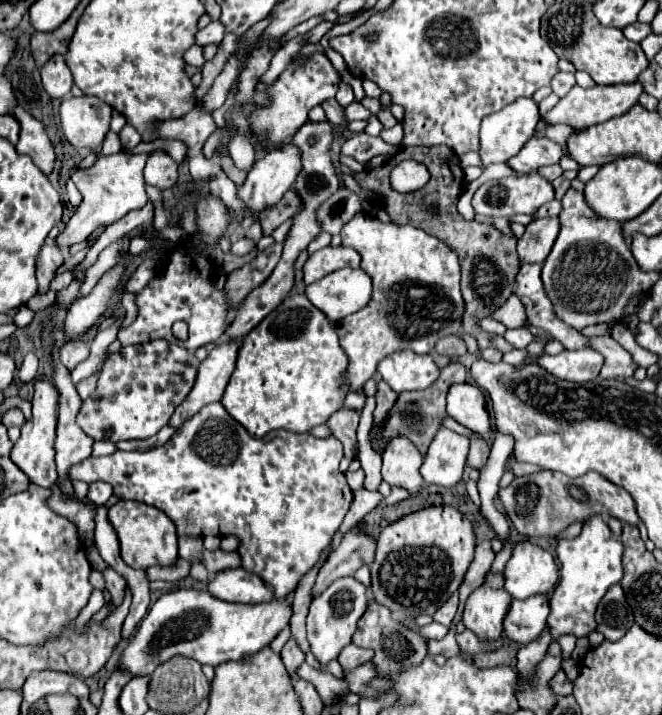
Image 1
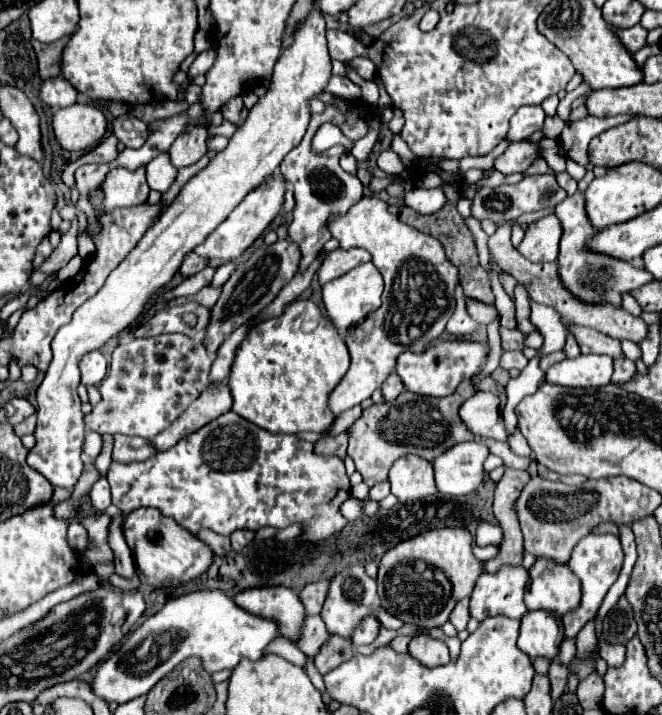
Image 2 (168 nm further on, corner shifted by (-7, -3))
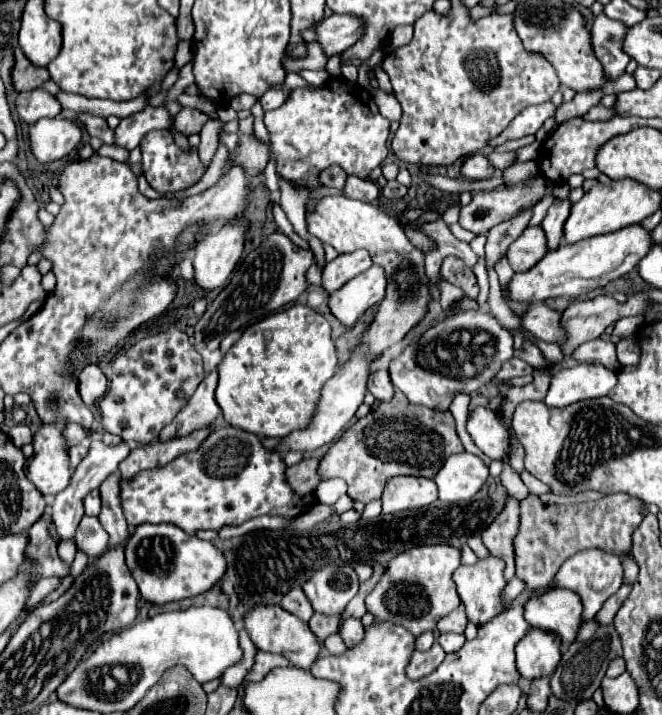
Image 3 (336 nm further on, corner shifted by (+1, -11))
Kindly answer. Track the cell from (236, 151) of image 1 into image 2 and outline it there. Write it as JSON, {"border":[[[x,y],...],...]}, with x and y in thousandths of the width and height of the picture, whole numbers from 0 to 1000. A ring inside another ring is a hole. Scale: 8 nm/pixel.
{"border":[[[353,136],[353,138],[347,138],[347,141],[335,150],[338,166],[344,166],[344,169],[350,169],[350,172],[363,175],[363,152],[366,152],[366,150],[369,150],[366,136]]]}

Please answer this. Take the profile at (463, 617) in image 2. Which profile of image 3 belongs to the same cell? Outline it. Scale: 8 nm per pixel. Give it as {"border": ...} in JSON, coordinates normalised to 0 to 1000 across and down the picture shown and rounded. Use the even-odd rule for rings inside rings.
{"border":[[[695,846],[680,860],[674,860],[671,866],[665,866],[662,880],[668,885],[701,885],[704,871],[707,871],[707,866],[704,866],[704,857],[701,857],[701,846]]]}

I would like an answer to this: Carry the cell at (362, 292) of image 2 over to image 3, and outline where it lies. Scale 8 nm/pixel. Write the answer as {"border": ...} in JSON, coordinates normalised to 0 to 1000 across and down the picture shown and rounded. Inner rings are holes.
{"border":[[[562,371],[556,379],[538,385],[520,401],[498,410],[495,429],[498,438],[523,457],[532,457],[544,441],[562,432],[577,415],[583,404],[580,376]]]}

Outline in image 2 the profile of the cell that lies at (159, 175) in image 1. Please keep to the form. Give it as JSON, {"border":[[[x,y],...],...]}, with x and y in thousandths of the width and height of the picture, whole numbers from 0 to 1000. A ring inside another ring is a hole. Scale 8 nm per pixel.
{"border":[[[284,175],[281,183],[272,186],[257,206],[260,231],[281,234],[311,217],[311,189],[314,180],[308,175]]]}

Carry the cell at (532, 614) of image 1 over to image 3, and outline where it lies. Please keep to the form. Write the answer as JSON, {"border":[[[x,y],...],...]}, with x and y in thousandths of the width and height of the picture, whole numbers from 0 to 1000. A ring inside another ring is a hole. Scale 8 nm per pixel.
{"border":[[[801,877],[779,902],[779,933],[792,950],[834,944],[846,924],[846,891]]]}

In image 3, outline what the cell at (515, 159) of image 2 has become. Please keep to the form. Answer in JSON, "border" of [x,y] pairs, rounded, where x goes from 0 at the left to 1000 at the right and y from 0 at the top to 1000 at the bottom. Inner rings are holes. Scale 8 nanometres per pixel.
{"border":[[[719,214],[716,220],[701,225],[698,245],[704,250],[734,250],[734,248],[746,245],[746,234],[743,234],[740,222],[731,214]]]}

